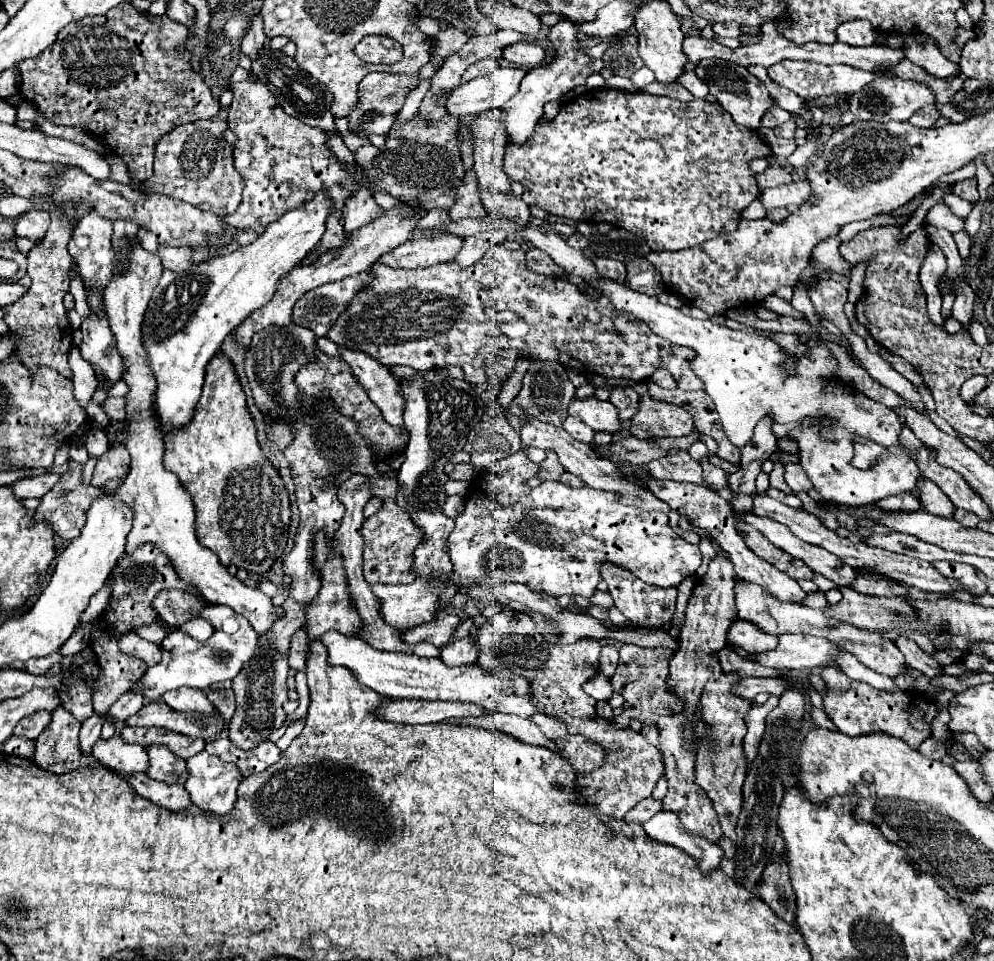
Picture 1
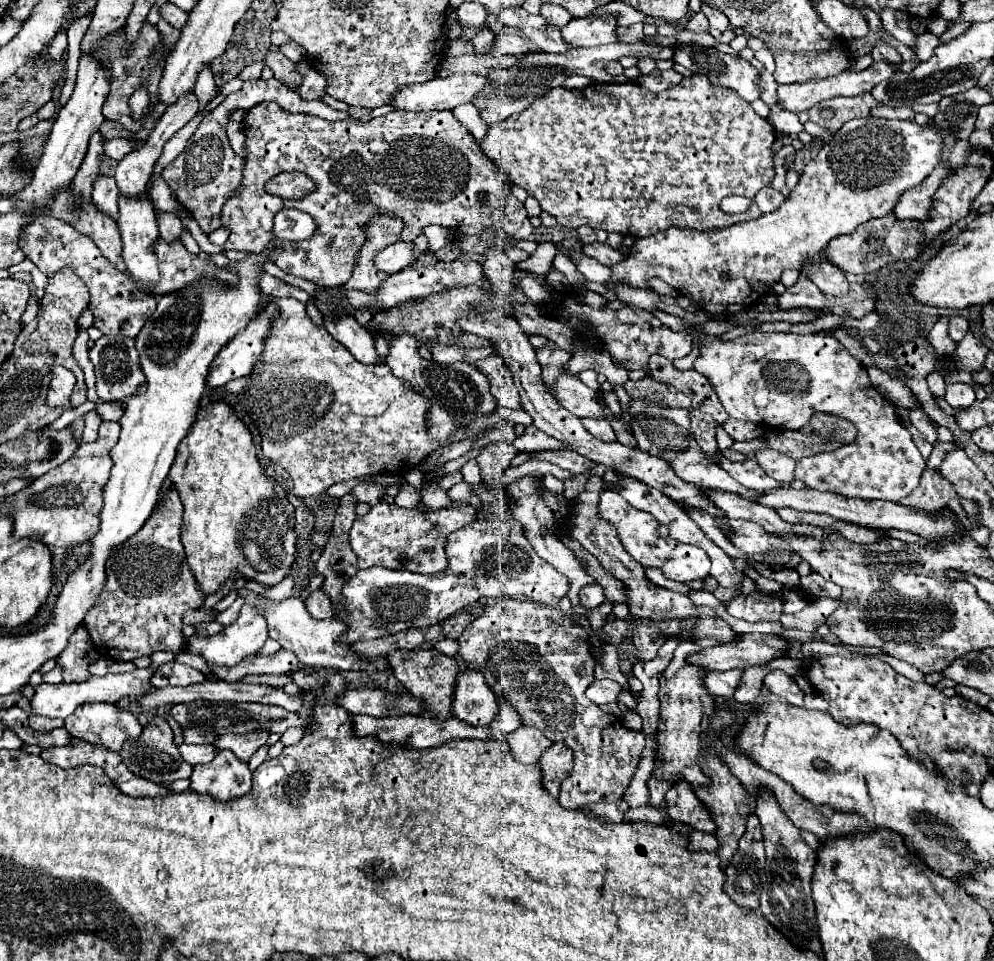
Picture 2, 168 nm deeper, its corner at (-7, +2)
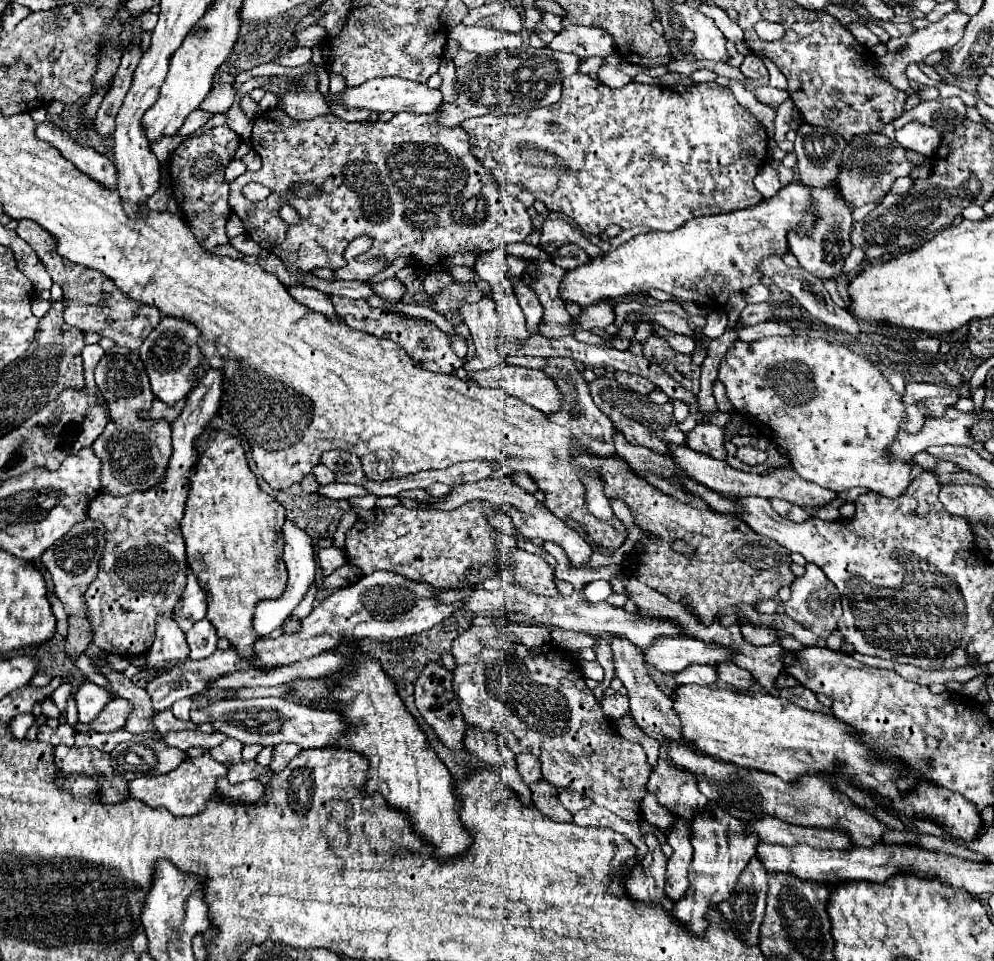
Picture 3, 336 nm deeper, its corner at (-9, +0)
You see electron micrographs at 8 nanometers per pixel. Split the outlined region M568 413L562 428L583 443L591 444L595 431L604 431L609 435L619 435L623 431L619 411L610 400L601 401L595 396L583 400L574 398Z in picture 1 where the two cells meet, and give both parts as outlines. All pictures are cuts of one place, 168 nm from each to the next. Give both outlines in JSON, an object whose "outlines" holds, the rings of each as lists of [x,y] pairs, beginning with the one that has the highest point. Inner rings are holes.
{"outlines":[[[[595,396],[580,400],[574,398],[569,404],[569,416],[578,418],[593,431],[604,431],[609,435],[619,435],[623,431],[623,423],[619,411],[613,403],[601,401]]],[[[568,416],[564,421],[564,424],[562,424],[562,428],[574,439],[578,439],[579,441],[588,444],[593,442],[593,429],[590,429],[589,426],[586,426],[585,423],[578,418]]]]}

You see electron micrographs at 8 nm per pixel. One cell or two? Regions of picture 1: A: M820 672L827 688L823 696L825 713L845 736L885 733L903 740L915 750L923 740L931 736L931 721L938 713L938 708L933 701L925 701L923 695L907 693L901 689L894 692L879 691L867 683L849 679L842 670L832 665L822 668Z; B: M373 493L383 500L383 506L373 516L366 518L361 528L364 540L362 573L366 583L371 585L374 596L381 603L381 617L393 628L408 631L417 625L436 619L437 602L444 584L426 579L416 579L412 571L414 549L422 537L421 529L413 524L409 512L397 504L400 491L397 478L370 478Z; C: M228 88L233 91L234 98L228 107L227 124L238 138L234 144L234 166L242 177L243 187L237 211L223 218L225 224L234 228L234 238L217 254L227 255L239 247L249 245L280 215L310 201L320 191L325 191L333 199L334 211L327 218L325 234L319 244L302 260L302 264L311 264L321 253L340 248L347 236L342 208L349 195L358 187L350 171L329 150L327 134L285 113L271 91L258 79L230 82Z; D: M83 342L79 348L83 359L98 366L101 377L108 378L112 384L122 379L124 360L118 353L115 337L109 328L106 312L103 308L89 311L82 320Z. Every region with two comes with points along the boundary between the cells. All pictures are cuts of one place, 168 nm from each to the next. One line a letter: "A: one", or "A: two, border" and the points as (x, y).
A: one
B: two, border (416, 579), (402, 584), (375, 583), (371, 585)
C: one
D: one

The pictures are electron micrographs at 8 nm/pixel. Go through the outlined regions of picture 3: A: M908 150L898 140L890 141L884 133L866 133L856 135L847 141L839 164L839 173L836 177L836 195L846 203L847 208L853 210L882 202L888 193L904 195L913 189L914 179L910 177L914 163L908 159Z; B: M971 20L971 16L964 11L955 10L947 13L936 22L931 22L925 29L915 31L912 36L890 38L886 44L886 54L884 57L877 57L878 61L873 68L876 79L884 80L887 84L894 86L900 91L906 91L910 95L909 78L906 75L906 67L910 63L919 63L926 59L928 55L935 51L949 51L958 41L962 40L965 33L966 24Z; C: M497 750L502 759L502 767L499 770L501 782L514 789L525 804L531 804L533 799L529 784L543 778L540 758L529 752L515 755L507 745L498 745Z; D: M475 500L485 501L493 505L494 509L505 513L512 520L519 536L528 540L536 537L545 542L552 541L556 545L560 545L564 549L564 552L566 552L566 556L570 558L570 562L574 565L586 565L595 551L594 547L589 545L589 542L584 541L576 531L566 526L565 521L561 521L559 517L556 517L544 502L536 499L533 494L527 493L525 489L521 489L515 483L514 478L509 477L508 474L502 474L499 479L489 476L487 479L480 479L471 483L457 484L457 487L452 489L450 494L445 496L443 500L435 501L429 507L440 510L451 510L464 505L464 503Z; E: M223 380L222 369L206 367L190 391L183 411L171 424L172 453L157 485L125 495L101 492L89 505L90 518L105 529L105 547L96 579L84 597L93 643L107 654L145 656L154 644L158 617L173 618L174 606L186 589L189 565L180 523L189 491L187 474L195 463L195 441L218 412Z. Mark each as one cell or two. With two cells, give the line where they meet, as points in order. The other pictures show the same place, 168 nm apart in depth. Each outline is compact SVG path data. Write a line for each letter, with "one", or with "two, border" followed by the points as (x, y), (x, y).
A: two, border (908, 176), (899, 176), (893, 182), (890, 188), (891, 191)
B: one
C: two, border (515, 755), (514, 760), (517, 772), (528, 784)
D: one
E: one

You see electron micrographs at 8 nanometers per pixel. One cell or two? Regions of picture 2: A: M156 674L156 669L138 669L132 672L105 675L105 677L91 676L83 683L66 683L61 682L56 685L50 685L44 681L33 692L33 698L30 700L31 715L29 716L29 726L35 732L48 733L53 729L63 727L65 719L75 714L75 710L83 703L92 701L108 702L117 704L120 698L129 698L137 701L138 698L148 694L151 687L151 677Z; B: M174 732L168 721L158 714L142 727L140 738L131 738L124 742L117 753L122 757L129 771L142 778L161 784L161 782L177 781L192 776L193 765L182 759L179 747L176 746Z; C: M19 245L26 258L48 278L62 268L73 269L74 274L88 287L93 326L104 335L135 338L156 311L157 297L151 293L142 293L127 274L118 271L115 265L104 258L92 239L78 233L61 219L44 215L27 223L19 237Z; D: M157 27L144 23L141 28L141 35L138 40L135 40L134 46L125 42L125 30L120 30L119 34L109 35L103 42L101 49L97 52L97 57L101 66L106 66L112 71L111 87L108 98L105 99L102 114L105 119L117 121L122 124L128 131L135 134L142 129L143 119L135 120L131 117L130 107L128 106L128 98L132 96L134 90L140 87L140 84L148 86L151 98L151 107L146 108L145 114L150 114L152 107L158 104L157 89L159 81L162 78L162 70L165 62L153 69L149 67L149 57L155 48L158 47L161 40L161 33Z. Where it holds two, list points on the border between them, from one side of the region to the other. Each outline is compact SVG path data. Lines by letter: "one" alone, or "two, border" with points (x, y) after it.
A: two, border (31, 715), (59, 717), (64, 720)
B: one
C: one
D: one

